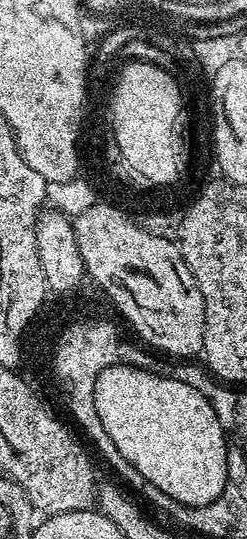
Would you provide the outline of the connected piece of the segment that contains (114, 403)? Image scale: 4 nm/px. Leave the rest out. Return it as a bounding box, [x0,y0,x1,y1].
[94,366,228,506]

